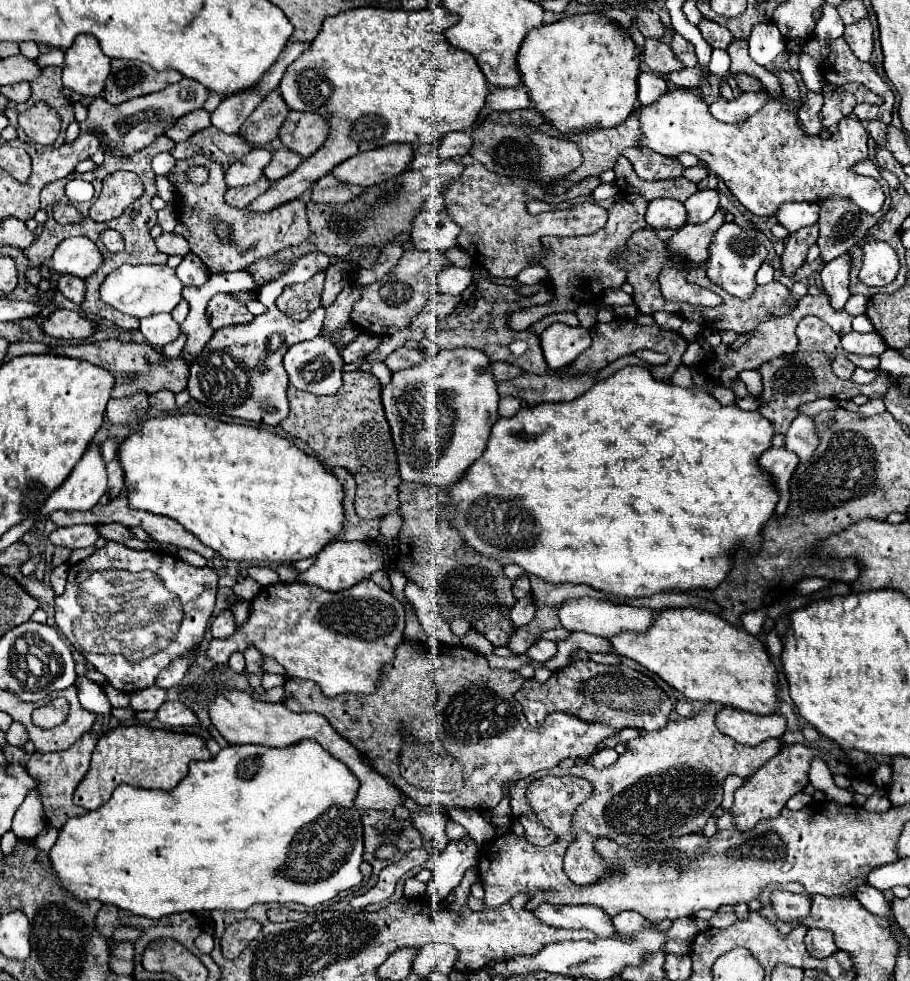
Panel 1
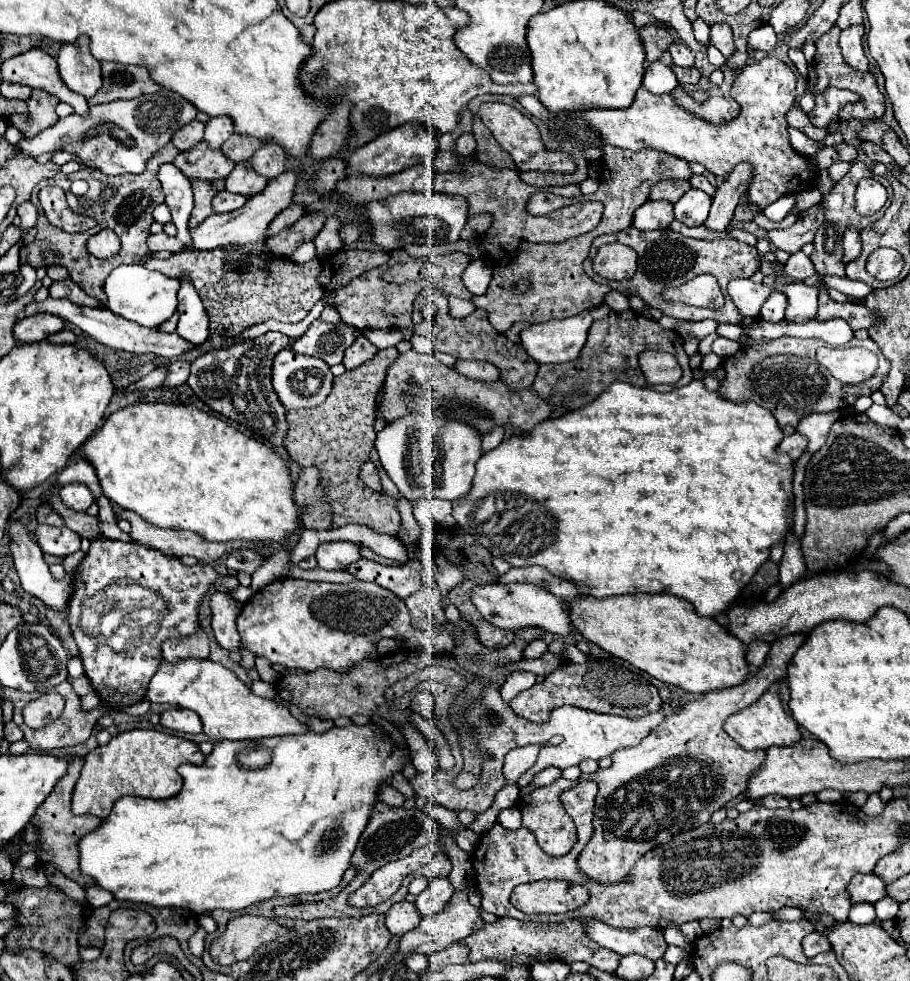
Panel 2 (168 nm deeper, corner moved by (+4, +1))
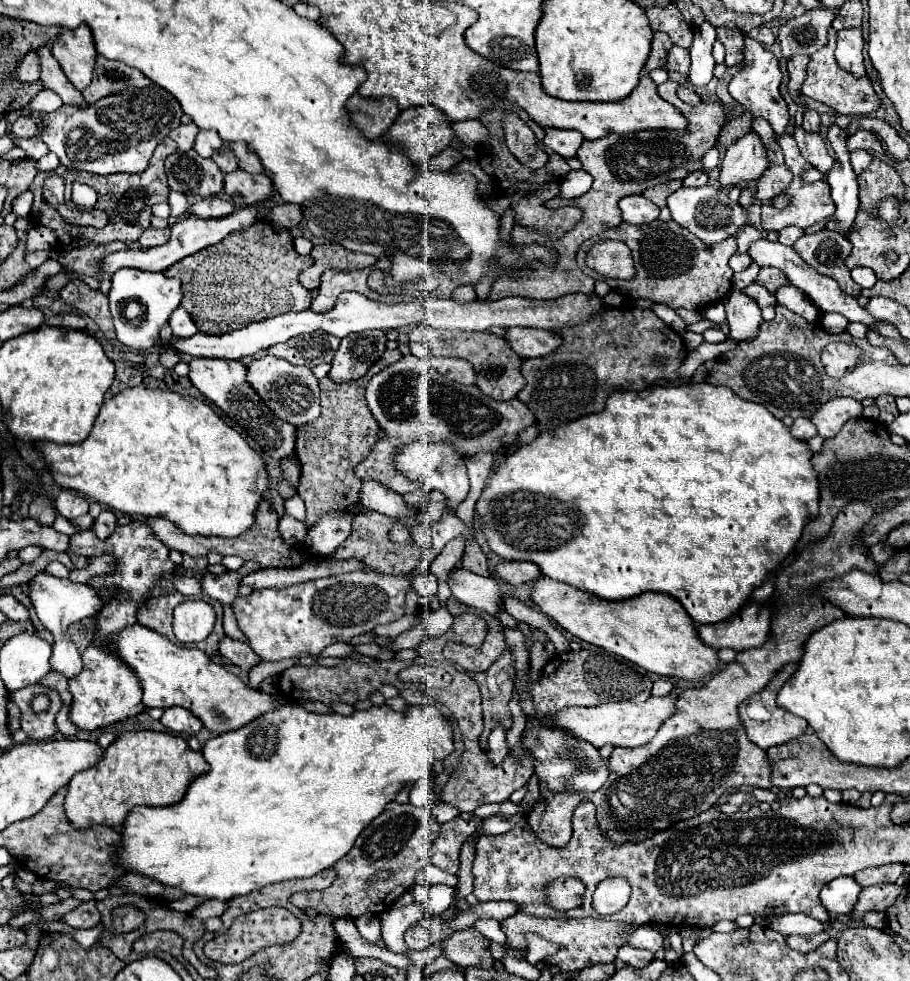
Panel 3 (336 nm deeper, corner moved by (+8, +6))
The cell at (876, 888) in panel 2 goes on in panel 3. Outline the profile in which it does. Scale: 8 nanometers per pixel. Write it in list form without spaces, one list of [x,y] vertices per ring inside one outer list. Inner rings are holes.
[[[842,876],[842,878],[834,878],[822,888],[820,900],[828,912],[848,914],[854,910],[860,892],[862,886],[852,876]]]

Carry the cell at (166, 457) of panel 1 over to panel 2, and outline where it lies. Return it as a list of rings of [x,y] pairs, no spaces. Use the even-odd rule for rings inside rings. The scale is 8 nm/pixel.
[[[136,403],[136,405],[128,405],[122,407],[118,411],[114,411],[104,425],[78,449],[78,453],[90,461],[90,465],[96,469],[96,477],[100,481],[102,493],[112,501],[118,503],[118,507],[128,509],[138,513],[140,517],[144,517],[146,521],[150,521],[152,525],[158,525],[162,529],[178,529],[178,531],[194,531],[200,537],[208,539],[208,541],[236,541],[236,539],[252,539],[252,541],[268,541],[268,543],[284,543],[290,539],[292,533],[296,533],[296,529],[300,527],[300,509],[296,509],[294,501],[292,501],[292,491],[294,491],[294,483],[290,479],[290,471],[286,467],[286,463],[272,453],[268,447],[264,447],[260,441],[254,441],[250,437],[246,437],[244,433],[240,433],[238,429],[234,429],[232,425],[216,419],[214,415],[208,415],[204,411],[200,411],[196,405],[176,405],[176,403]]]

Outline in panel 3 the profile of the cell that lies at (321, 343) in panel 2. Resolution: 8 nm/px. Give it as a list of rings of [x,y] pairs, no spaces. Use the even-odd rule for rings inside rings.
[[[314,332],[300,336],[300,340],[286,340],[274,348],[268,348],[268,354],[284,358],[296,366],[318,366],[322,362],[332,362],[336,350],[338,350],[340,338],[338,336],[326,336],[326,332]]]

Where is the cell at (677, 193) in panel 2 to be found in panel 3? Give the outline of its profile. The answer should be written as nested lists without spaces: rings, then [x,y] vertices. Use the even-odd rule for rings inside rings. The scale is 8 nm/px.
[[[672,180],[672,182],[666,182],[666,184],[660,184],[660,186],[652,186],[648,188],[648,192],[644,192],[646,198],[650,198],[654,204],[658,204],[660,208],[666,206],[666,198],[676,192],[678,188],[682,188],[682,180]]]

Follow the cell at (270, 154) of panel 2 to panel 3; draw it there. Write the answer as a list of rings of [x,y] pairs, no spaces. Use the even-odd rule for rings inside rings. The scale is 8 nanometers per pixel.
[[[234,142],[234,144],[232,144],[232,150],[234,150],[234,154],[236,154],[236,158],[238,158],[238,164],[240,164],[242,170],[246,170],[246,172],[250,172],[250,174],[262,174],[262,172],[264,172],[262,162],[250,152],[250,148],[246,148],[246,144]]]

